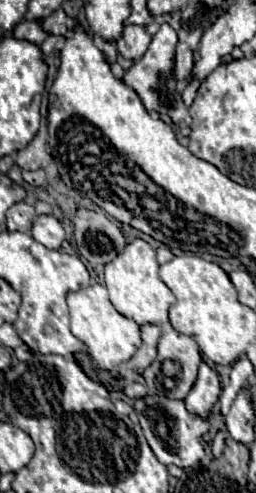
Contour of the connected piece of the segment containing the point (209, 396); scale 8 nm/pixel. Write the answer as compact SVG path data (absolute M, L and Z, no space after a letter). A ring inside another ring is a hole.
M205 362L199 366L199 378L185 398L185 406L189 414L197 414L201 418L209 418L213 404L219 400L221 384L215 370L211 370Z

